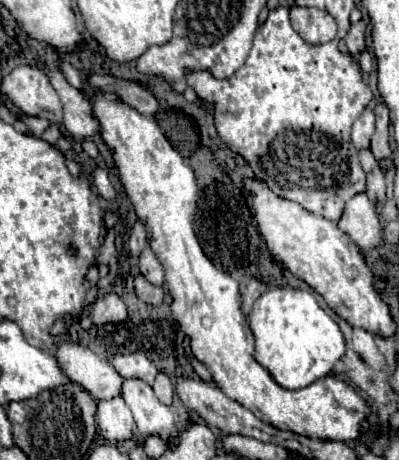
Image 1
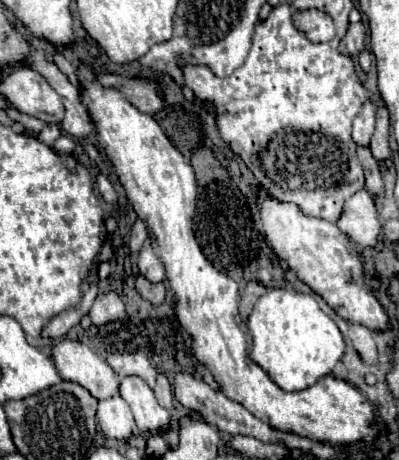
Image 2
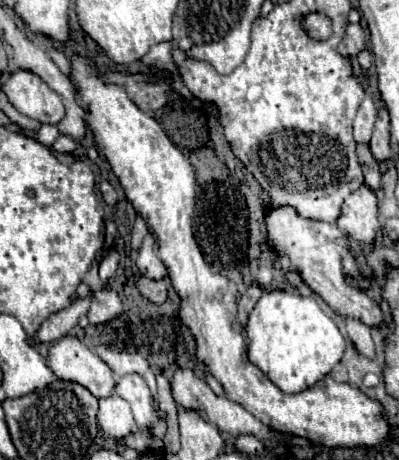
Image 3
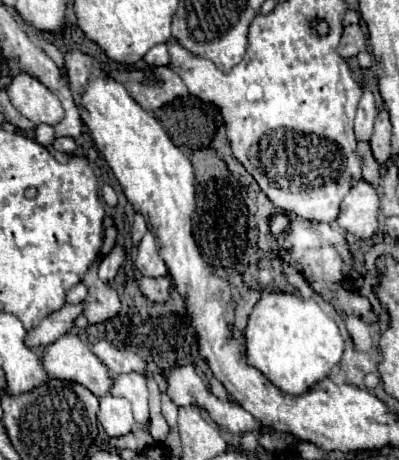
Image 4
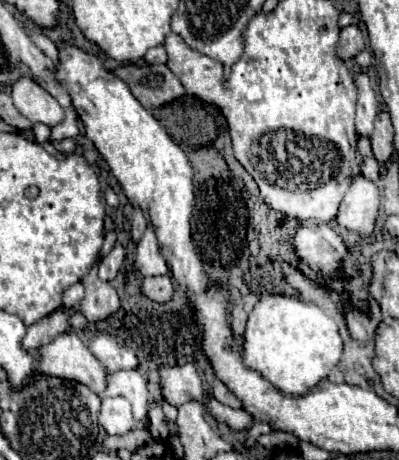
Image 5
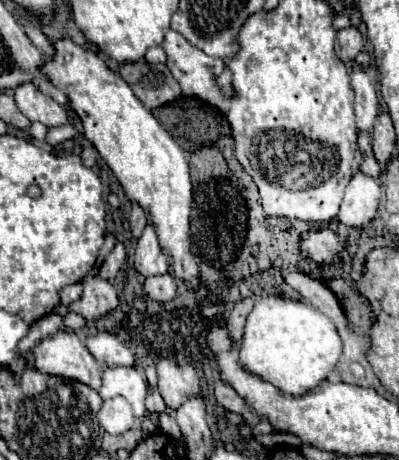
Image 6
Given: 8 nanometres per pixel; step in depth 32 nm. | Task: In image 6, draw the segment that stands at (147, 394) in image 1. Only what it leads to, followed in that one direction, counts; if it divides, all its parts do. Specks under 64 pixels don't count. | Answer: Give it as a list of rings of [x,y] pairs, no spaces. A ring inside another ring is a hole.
[[[132,366],[132,368],[102,368],[102,386],[98,392],[104,400],[114,398],[114,396],[124,396],[132,410],[134,416],[142,418],[146,414],[144,408],[144,398],[146,398],[146,378],[144,374]]]

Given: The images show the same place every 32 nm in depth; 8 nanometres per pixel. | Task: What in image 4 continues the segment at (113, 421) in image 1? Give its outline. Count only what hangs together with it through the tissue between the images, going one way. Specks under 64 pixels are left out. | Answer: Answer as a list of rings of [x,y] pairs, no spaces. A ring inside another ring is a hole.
[[[104,396],[100,398],[98,422],[106,430],[108,436],[124,436],[134,428],[134,418],[128,400],[118,396]]]

